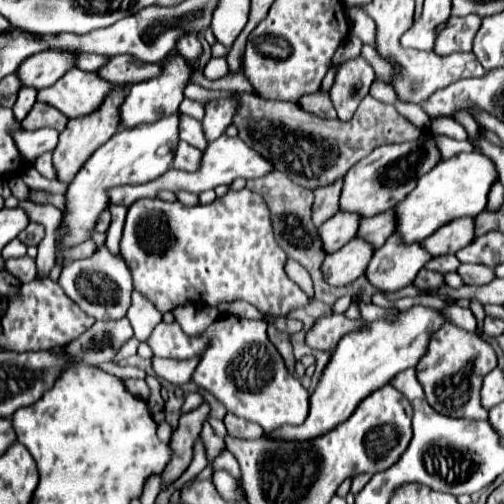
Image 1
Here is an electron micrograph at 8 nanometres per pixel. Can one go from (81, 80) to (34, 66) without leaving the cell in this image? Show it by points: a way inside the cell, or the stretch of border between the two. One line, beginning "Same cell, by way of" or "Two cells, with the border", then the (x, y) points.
Two cells, with the border (38, 90), (49, 88), (51, 85), (53, 85), (53, 83), (56, 83), (63, 75), (65, 75), (67, 71), (70, 71), (72, 68), (76, 68)

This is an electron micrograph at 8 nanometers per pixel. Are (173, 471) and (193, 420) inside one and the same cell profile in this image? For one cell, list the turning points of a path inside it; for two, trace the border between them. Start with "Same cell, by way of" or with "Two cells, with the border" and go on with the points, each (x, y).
Same cell, by way of (189, 440)

